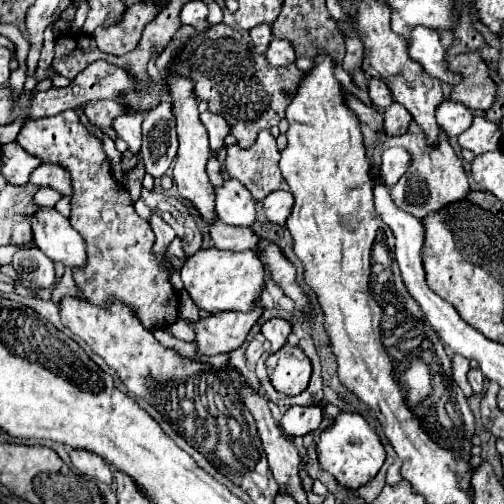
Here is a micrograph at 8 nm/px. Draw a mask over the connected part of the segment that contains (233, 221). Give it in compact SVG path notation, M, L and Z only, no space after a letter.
M228 180L216 188L216 216L228 226L252 226L256 222L256 200L238 180Z

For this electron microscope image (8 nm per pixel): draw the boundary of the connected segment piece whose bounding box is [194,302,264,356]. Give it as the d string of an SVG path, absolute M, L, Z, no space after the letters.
M256 302L248 312L216 312L194 324L196 342L202 354L226 354L240 348L250 328L262 316L262 304Z

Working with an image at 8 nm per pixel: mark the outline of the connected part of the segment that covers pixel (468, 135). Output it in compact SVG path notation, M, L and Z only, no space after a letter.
M476 116L472 126L458 136L458 142L462 148L472 150L478 156L478 154L486 154L492 150L500 150L500 136L502 132L498 124L490 122L488 118Z

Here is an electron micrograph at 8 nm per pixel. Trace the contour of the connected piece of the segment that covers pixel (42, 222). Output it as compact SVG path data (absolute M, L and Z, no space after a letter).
M40 208L32 216L34 244L54 262L68 268L84 268L86 264L86 244L82 236L70 226L54 208Z

